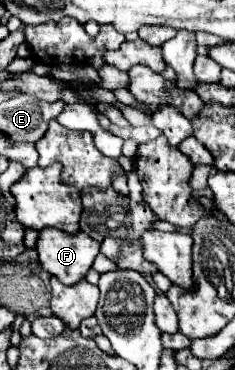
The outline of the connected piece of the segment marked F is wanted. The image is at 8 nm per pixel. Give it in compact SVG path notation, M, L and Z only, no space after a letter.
M58 229L40 231L36 247L40 265L66 285L74 285L78 279L86 277L98 249L98 243L86 233L80 231L76 235L66 235Z

